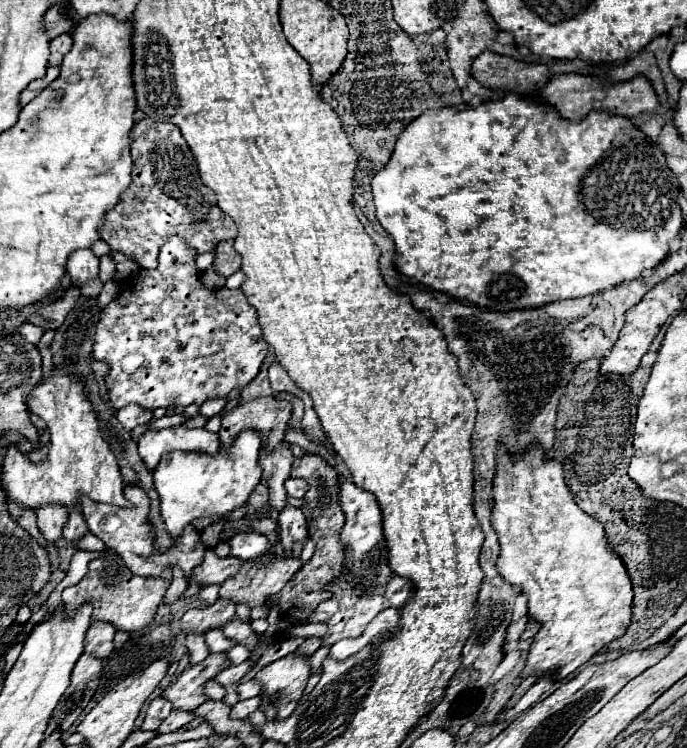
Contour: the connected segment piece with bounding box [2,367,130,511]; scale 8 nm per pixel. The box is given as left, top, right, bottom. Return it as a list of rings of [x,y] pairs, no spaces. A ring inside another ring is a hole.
[[[54,367],[52,375],[40,381],[42,383],[26,395],[26,407],[46,421],[50,451],[42,463],[32,463],[26,453],[16,445],[10,445],[2,467],[2,489],[6,497],[34,511],[46,503],[62,503],[72,509],[78,505],[82,493],[98,503],[128,507],[130,503],[126,503],[126,497],[122,495],[124,481],[116,455],[100,433],[100,423],[88,399],[82,375]]]

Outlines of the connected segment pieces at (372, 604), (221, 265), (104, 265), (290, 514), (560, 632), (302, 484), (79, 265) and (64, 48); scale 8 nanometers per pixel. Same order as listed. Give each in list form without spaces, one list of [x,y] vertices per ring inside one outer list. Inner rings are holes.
[[[338,477],[338,487],[340,487],[338,501],[340,501],[340,507],[342,507],[342,511],[346,515],[346,523],[344,523],[344,529],[342,529],[342,535],[340,535],[342,541],[348,541],[348,545],[346,545],[346,569],[344,569],[344,577],[336,579],[330,585],[332,599],[320,603],[316,607],[316,611],[314,611],[314,615],[308,619],[308,621],[320,621],[320,623],[328,625],[328,633],[322,637],[322,645],[324,647],[332,647],[336,641],[346,639],[346,637],[356,637],[358,633],[364,631],[364,627],[370,623],[370,619],[374,619],[374,615],[378,615],[380,611],[384,611],[388,607],[402,607],[410,599],[410,593],[414,591],[410,579],[406,579],[406,577],[398,577],[396,579],[396,575],[392,573],[390,565],[386,563],[384,533],[382,533],[382,513],[380,513],[376,497],[372,493],[366,493],[364,489],[356,487],[346,477]]]
[[[222,241],[222,243],[216,247],[214,265],[216,265],[218,275],[224,275],[224,277],[230,277],[232,273],[240,271],[240,267],[242,267],[242,257],[236,253],[234,241]]]
[[[107,253],[100,257],[99,277],[103,283],[113,279],[116,272],[116,263],[110,257],[111,253]]]
[[[286,505],[280,515],[278,515],[278,521],[280,521],[280,535],[282,535],[282,547],[288,547],[292,549],[292,545],[296,541],[302,541],[306,543],[308,539],[308,529],[306,529],[306,517],[300,509],[292,507],[292,505]]]
[[[540,445],[526,449],[518,459],[506,449],[498,447],[498,465],[494,475],[494,511],[492,527],[498,533],[500,555],[498,571],[508,583],[522,587],[522,593],[528,597],[528,615],[530,619],[542,623],[540,631],[534,637],[534,643],[528,651],[528,661],[522,671],[522,677],[542,677],[558,673],[564,679],[568,673],[576,671],[592,655],[596,655],[606,643],[620,637],[630,623],[632,611],[632,583],[630,575],[610,547],[604,527],[594,517],[586,515],[574,501],[568,485],[564,483],[562,465],[556,461],[546,461],[546,453]]]
[[[288,479],[284,487],[286,487],[288,495],[298,497],[298,499],[304,499],[304,495],[306,495],[306,491],[308,491],[310,485],[308,485],[306,479]]]
[[[78,249],[70,255],[66,271],[72,277],[72,285],[82,285],[86,279],[98,277],[98,257],[90,249]]]
[[[62,33],[50,41],[50,59],[48,65],[62,65],[62,57],[72,49],[70,33]]]

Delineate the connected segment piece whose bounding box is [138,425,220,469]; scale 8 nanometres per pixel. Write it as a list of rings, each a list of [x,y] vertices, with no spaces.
[[[166,427],[166,429],[148,429],[138,437],[138,451],[148,469],[154,469],[160,457],[168,451],[206,451],[216,453],[220,449],[220,437],[208,429],[190,429],[190,427]]]

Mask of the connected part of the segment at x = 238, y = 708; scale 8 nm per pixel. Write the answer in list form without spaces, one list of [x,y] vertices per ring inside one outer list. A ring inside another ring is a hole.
[[[252,697],[252,699],[246,699],[246,701],[238,701],[232,711],[230,711],[230,717],[232,719],[246,719],[252,711],[256,711],[262,703],[262,697]]]

